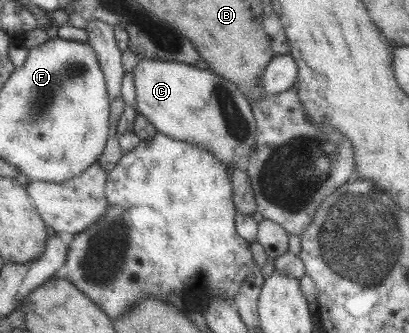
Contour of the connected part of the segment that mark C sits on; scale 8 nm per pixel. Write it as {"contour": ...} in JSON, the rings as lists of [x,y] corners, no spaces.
{"contour":[[[158,59],[139,60],[131,72],[134,76],[136,112],[146,118],[156,131],[172,139],[200,145],[208,149],[214,157],[218,158],[218,161],[222,161],[226,166],[229,166],[232,161],[239,167],[244,166],[256,139],[255,119],[251,112],[250,102],[238,92],[238,87],[234,83],[208,69]]]}

